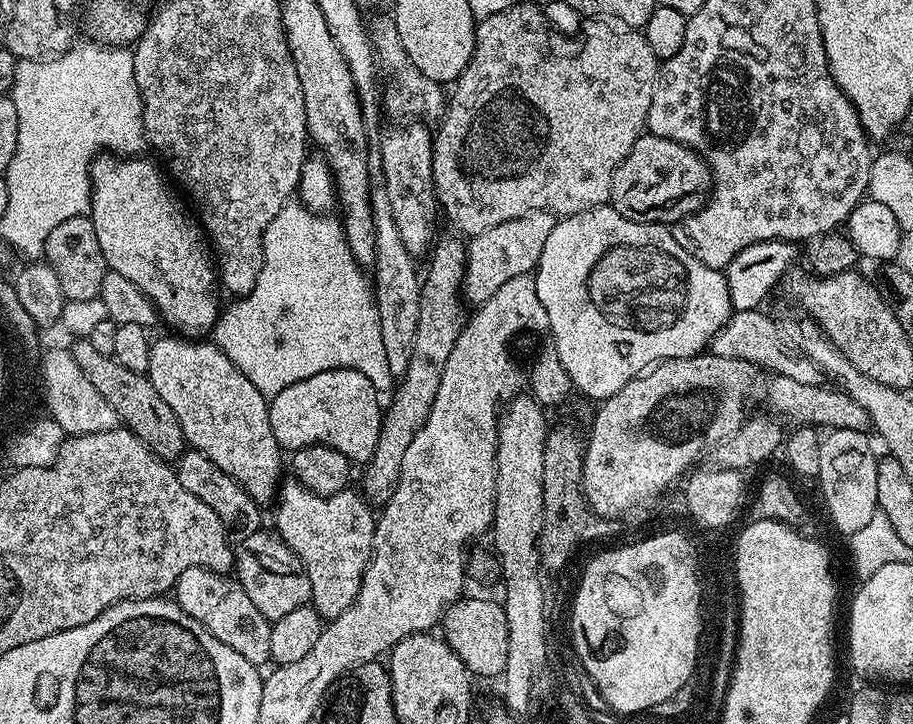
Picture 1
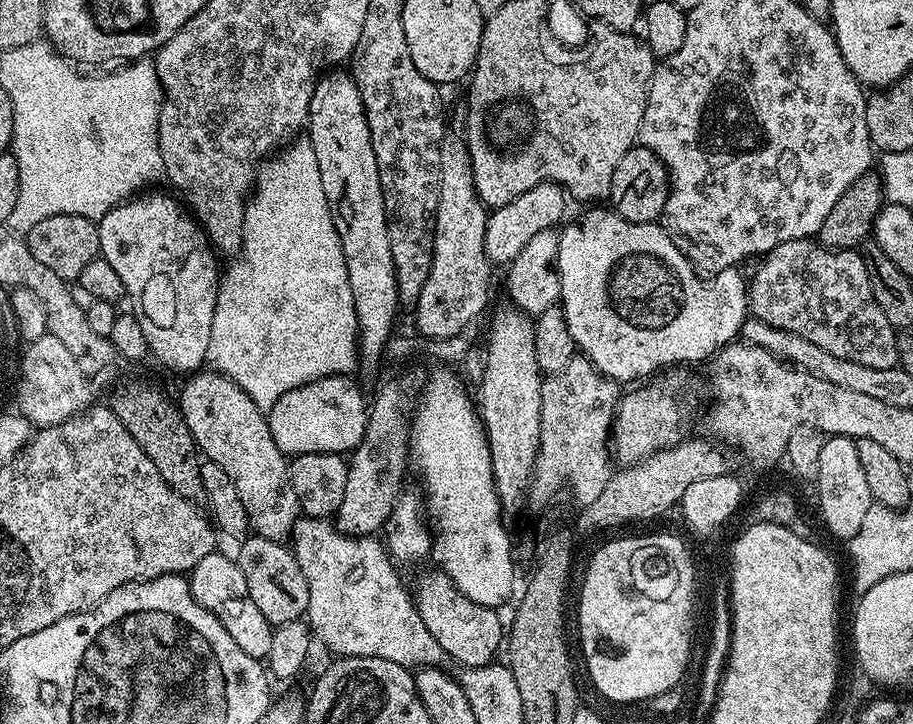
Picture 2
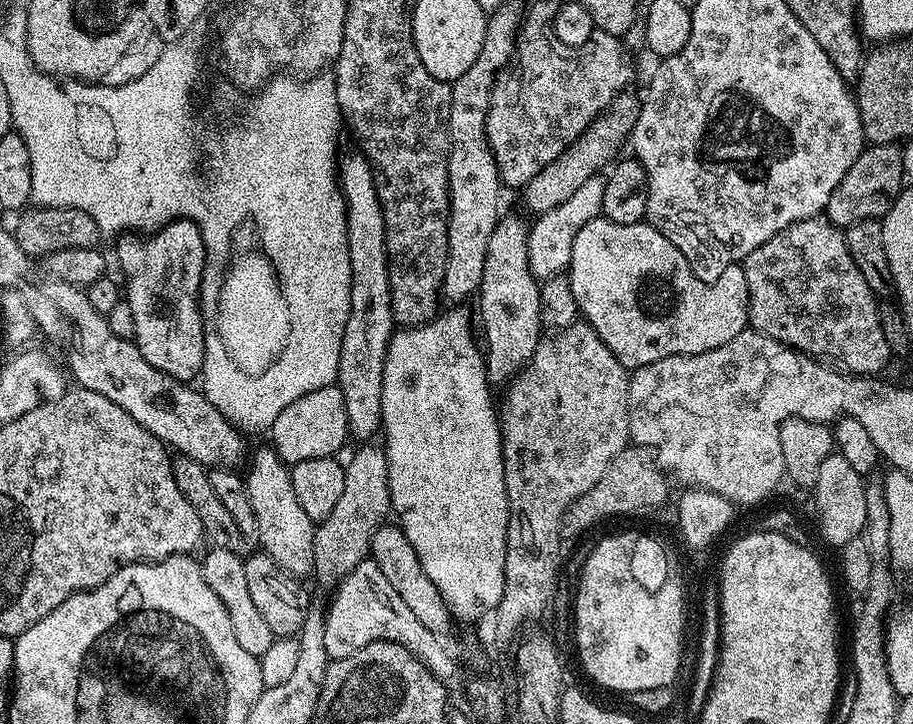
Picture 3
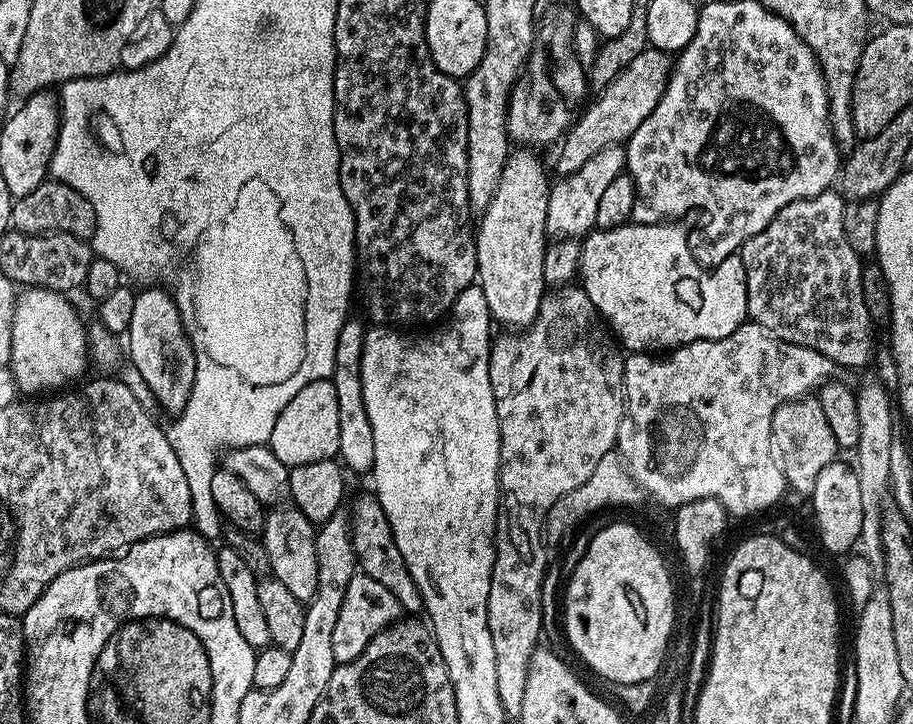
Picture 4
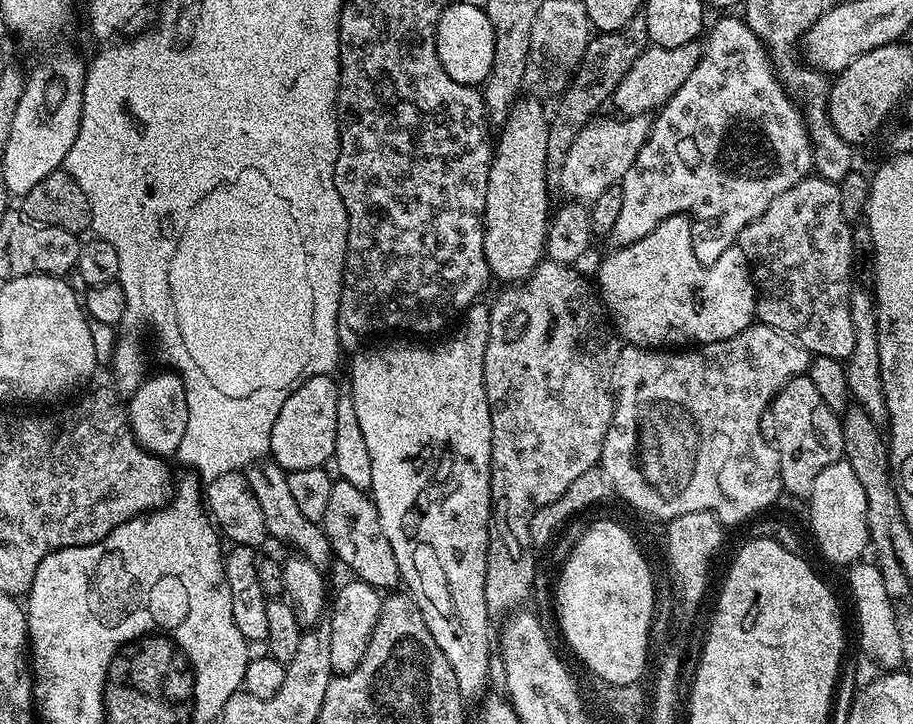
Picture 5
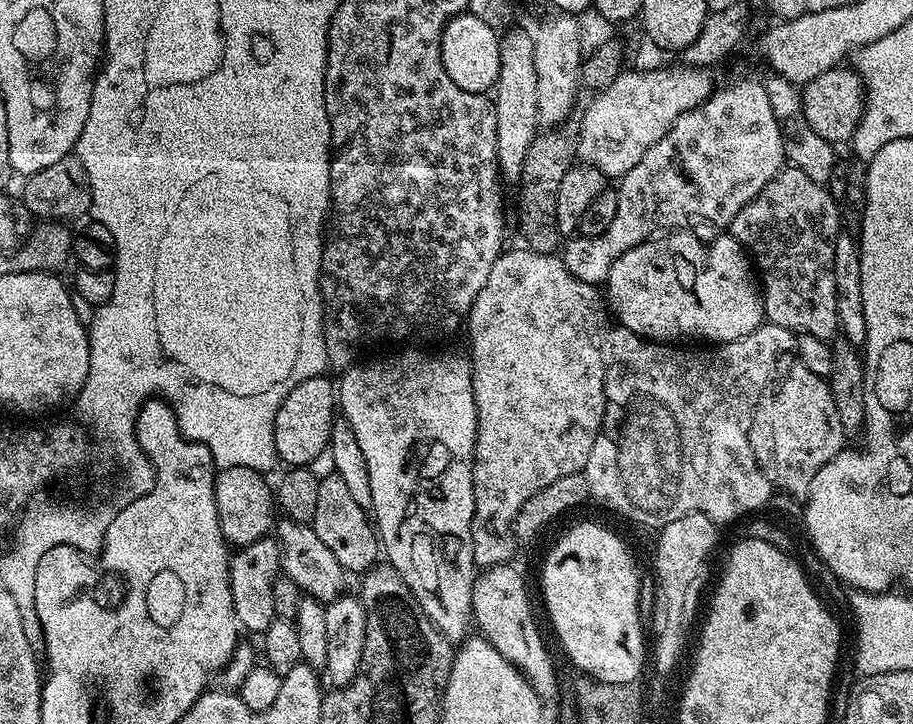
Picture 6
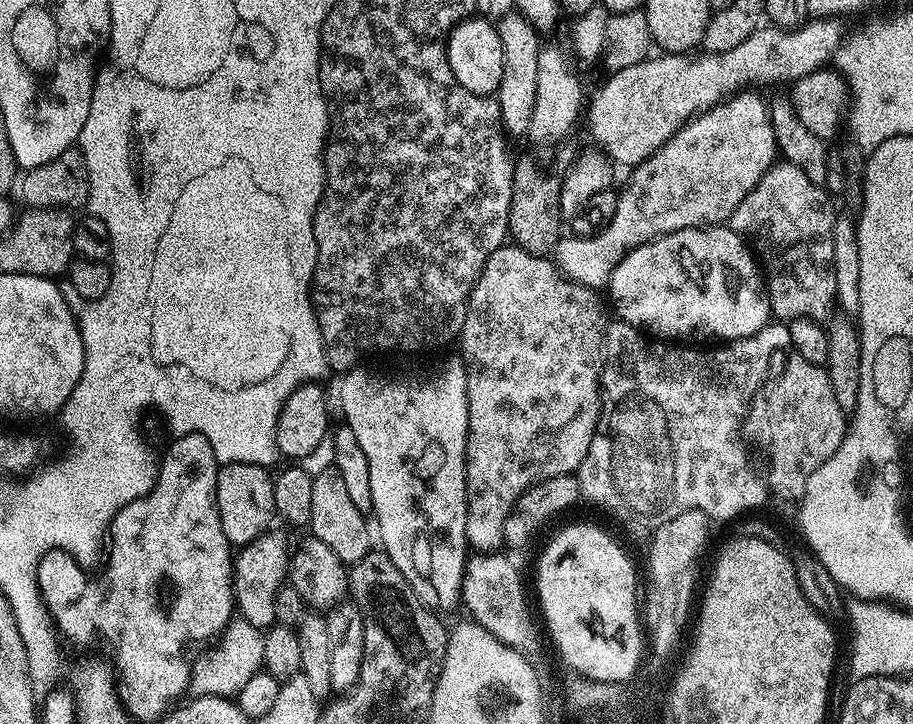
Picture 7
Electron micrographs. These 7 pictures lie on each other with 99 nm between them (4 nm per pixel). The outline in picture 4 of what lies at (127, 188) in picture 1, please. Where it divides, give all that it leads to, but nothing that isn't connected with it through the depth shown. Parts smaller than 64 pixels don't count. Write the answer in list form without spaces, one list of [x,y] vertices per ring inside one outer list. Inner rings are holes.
[[[148,286],[136,292],[134,314],[130,317],[126,339],[127,359],[128,356],[132,359],[141,382],[173,418],[179,417],[194,390],[196,355],[171,291],[160,286]]]

